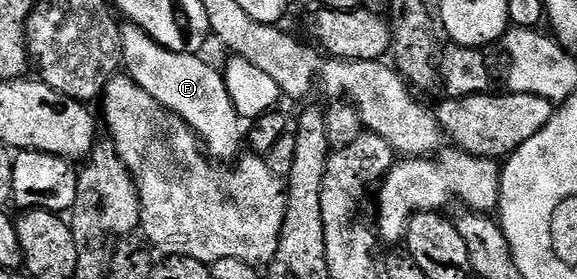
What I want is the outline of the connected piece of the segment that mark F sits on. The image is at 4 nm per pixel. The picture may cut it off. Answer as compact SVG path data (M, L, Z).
M121 25L120 39L124 49L122 66L128 77L150 92L158 104L177 114L196 133L203 149L213 159L235 159L241 153L246 126L230 100L224 75L219 69L215 70L210 63L203 62L203 57L167 50L165 46L158 45L141 26Z

